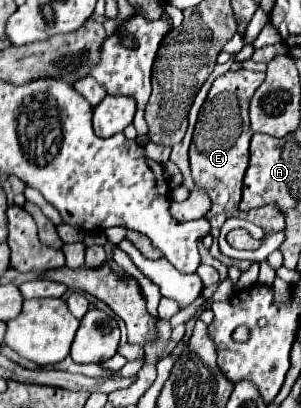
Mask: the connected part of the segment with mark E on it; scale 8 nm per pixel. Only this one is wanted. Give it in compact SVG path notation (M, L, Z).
M235 71L235 73L225 73L217 77L211 85L211 91L199 111L199 119L193 131L193 141L189 147L189 161L193 163L193 175L195 183L205 185L205 193L211 199L211 209L207 211L205 219L211 225L211 235L213 235L213 247L209 249L213 257L217 257L221 263L227 267L235 265L239 271L247 271L251 261L235 260L225 257L219 247L217 247L217 237L221 225L229 217L243 217L255 225L262 227L266 233L277 233L285 227L285 221L281 219L281 213L277 207L261 207L261 209L251 209L247 213L241 213L237 209L237 203L241 199L241 187L243 187L243 175L249 163L249 141L251 141L251 127L249 127L249 101L255 89L263 83L265 75L263 73L253 73L253 71Z

